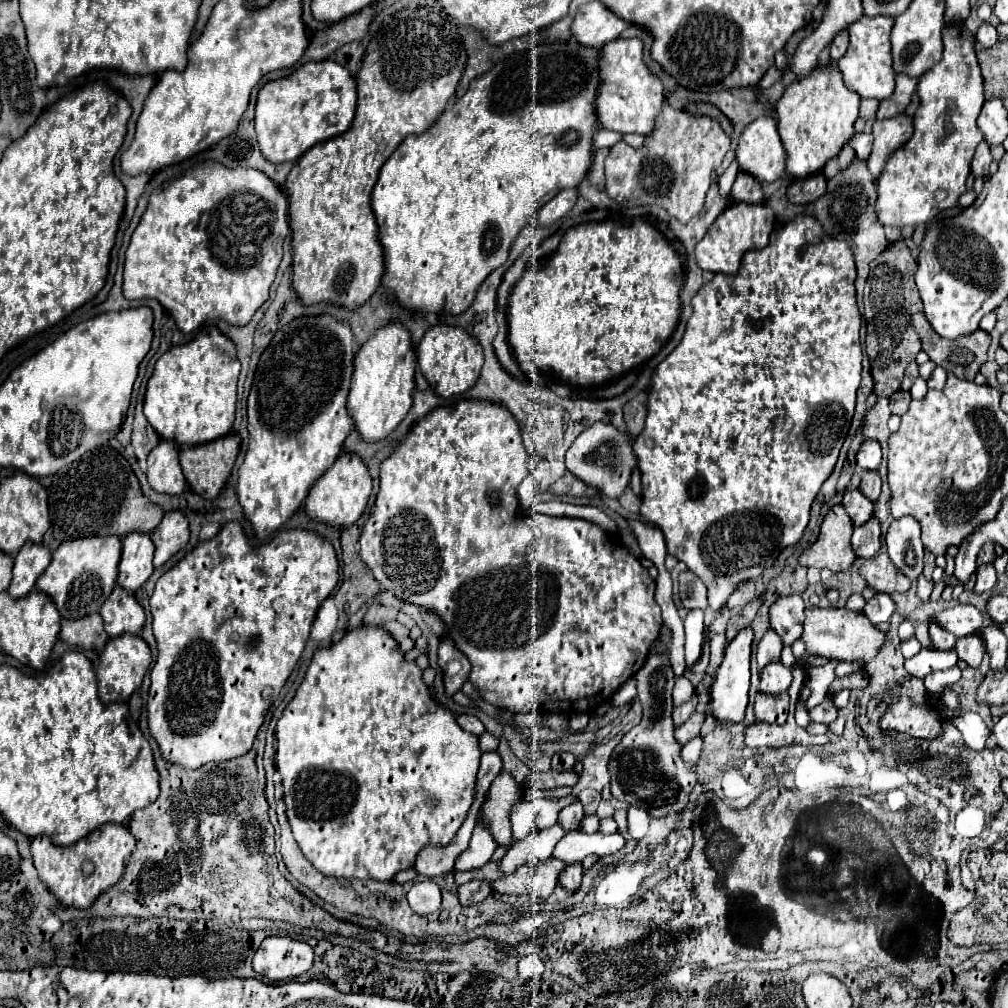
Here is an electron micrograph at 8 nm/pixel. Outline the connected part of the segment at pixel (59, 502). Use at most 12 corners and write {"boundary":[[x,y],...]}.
{"boundary":[[110,445],[60,469],[48,487],[54,537],[152,533],[144,497]]}

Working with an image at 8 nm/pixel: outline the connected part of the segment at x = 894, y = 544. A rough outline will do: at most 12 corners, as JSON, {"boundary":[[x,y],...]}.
{"boundary":[[914,517],[892,521],[890,561],[906,577],[922,573],[924,547]]}

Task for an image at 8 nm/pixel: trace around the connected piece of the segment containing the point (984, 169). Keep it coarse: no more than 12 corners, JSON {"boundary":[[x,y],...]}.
{"boundary":[[982,141],[972,159],[972,175],[988,177],[990,147]]}

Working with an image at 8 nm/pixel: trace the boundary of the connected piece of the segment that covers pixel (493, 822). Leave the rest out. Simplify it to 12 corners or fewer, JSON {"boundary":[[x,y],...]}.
{"boundary":[[502,771],[490,785],[482,817],[504,847],[510,843],[510,807],[522,787]]}

